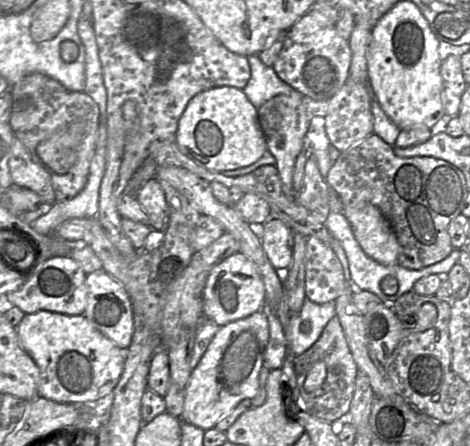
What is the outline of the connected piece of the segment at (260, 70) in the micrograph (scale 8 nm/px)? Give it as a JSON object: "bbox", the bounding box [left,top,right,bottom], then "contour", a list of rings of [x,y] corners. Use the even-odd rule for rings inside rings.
{"bbox":[243,54,298,109],"contour":[[[258,54],[246,57],[251,68],[251,77],[243,91],[257,109],[277,95],[290,95],[298,92],[281,80],[272,66],[265,65]]]}

